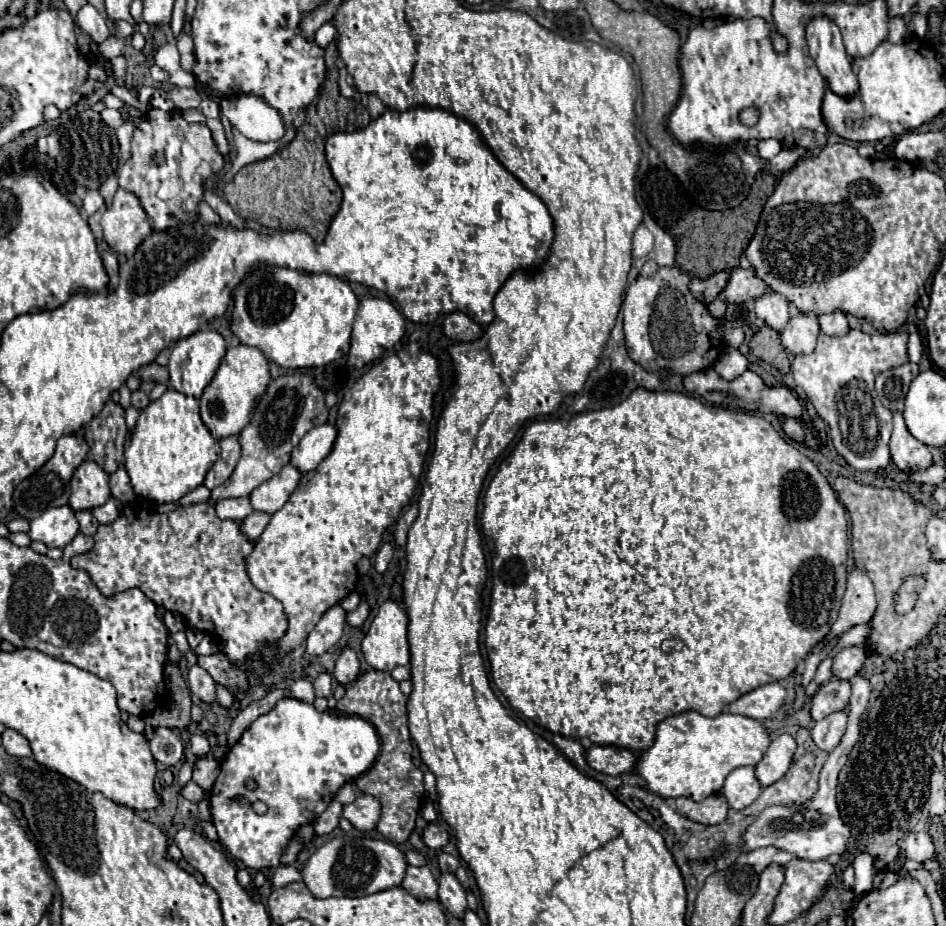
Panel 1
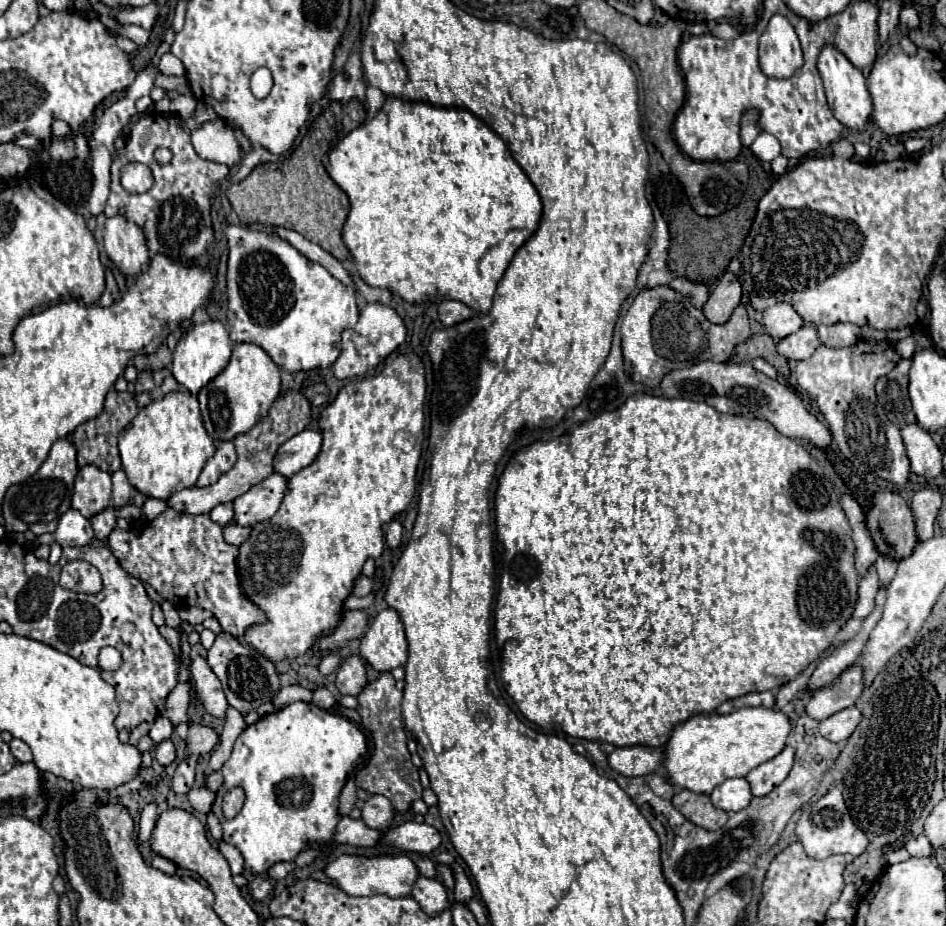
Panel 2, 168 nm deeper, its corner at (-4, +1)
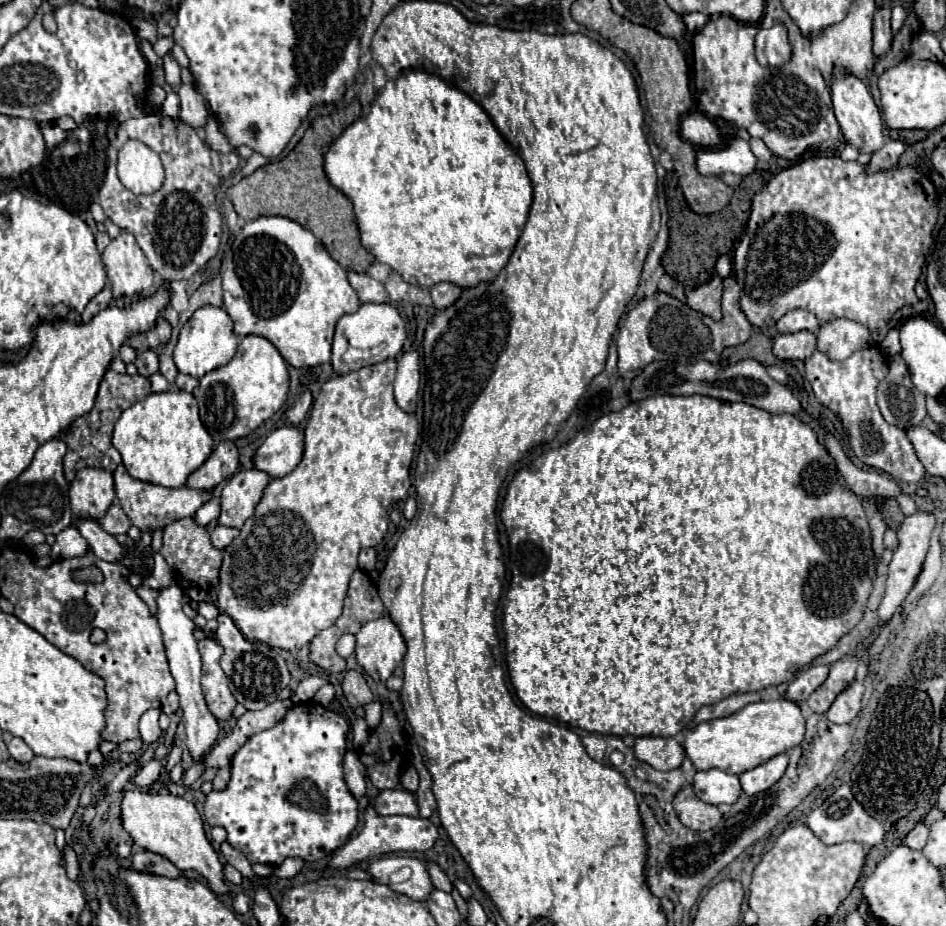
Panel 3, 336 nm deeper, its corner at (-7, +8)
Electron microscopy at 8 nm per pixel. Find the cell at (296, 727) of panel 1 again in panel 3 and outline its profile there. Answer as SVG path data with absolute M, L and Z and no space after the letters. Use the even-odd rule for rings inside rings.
M303 702L303 704L291 706L291 708L287 710L285 718L281 718L275 726L271 726L271 728L267 728L267 730L263 730L263 732L253 734L253 736L235 752L235 756L231 758L231 780L229 780L227 788L225 788L225 790L213 790L213 792L207 794L207 798L205 798L205 810L203 810L203 812L205 812L207 822L209 822L211 826L223 826L223 828L227 830L227 842L229 842L233 848L241 850L241 852L247 856L247 860L253 862L253 864L259 864L259 862L261 862L261 864L279 866L279 864L281 864L285 858L289 858L289 856L299 856L299 858L303 858L303 860L307 860L307 862L315 862L315 860L321 860L321 858L329 856L331 852L335 852L337 848L341 848L341 846L347 842L347 838L351 836L351 832L353 832L355 826L357 826L357 816L359 816L359 812L357 812L357 800L353 798L353 794L349 792L349 788L347 788L347 784L345 784L345 780L343 780L343 756L345 756L345 752L347 752L347 732L349 732L349 722L347 722L343 716L335 714L335 712L329 710L329 708L323 708L323 706L317 704L317 702Z

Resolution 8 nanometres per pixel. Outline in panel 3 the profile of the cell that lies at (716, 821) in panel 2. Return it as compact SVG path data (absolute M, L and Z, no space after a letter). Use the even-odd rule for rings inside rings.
M691 784L675 794L673 806L679 814L679 820L691 830L711 830L723 816L717 806L699 800Z

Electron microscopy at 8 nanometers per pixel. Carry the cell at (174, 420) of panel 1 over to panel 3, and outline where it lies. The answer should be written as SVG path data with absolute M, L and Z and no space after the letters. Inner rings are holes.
M173 390L149 394L127 408L115 424L113 446L121 452L123 464L133 478L167 488L181 488L189 474L213 452L213 438L199 418L199 404L193 394Z

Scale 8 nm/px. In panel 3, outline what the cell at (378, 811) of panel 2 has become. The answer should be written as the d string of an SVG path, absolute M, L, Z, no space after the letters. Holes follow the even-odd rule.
M381 790L373 802L373 808L381 816L393 816L393 814L419 816L415 796L407 790Z

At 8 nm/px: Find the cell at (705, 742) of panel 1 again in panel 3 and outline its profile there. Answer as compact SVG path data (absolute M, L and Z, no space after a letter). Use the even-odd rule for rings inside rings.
M769 700L769 702L753 702L741 708L739 712L715 718L709 722L701 722L695 728L685 730L685 756L693 762L695 770L705 772L711 768L719 768L729 774L743 774L769 758L797 746L805 734L805 718L801 710L791 700Z

